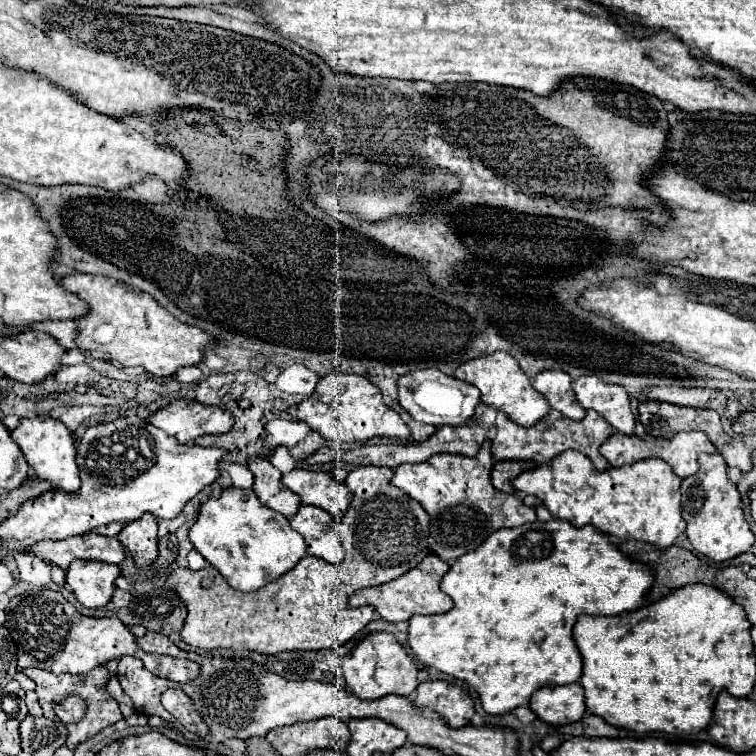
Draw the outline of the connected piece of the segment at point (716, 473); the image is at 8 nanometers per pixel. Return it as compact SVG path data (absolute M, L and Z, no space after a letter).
M700 455L698 463L698 473L682 481L682 515L688 523L686 533L698 553L710 557L712 561L726 561L748 551L748 547L754 543L754 533L744 517L736 483L732 483L726 475L726 463L722 455Z

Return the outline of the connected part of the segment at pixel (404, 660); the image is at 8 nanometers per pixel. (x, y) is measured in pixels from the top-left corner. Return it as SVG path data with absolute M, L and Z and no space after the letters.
M372 633L362 639L360 645L342 659L342 671L346 685L358 699L378 699L390 693L412 697L418 687L418 667L392 633Z

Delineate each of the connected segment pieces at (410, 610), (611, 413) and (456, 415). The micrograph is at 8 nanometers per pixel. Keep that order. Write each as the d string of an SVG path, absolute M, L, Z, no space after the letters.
M428 555L422 559L422 563L414 569L410 569L406 575L378 585L370 589L358 589L350 597L350 607L362 607L362 605L372 605L376 611L382 615L382 619L390 623L398 621L408 621L412 615L434 615L434 613L448 613L452 609L452 599L440 589L440 581L446 575L450 567L438 559L436 555Z
M584 375L572 381L578 403L584 409L594 409L602 415L614 429L624 435L634 435L636 419L630 411L628 393L620 385L608 385L596 375Z
M420 369L398 377L398 403L416 421L430 423L434 427L464 425L474 415L478 401L480 401L480 391L474 385L460 381L452 375L446 375L440 369Z

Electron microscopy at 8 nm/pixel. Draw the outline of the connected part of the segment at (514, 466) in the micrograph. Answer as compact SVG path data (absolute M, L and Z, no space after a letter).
M496 461L492 467L492 485L502 493L514 493L512 481L532 467L536 467L532 461Z

